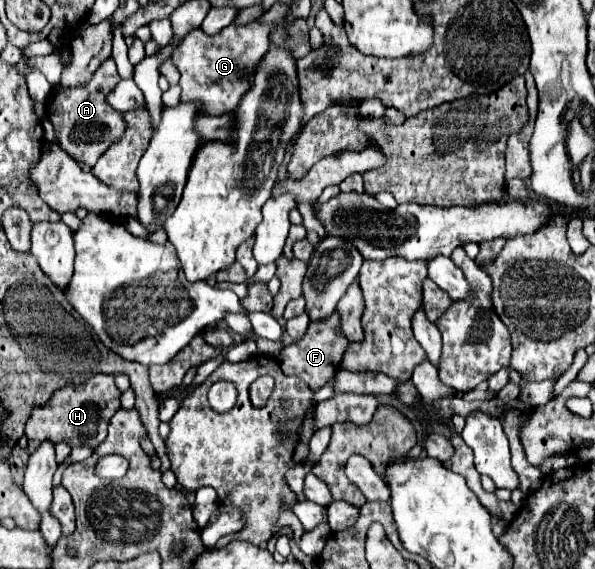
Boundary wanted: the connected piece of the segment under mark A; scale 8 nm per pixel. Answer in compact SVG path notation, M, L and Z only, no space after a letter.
M110 56L100 64L100 68L94 72L94 76L88 80L88 84L80 84L74 88L64 88L62 84L58 84L52 88L50 106L56 108L56 114L48 114L48 120L54 126L58 144L72 158L78 158L80 162L88 164L90 168L108 150L110 142L116 142L126 132L126 120L124 120L122 112L114 110L106 100L108 94L116 88L116 84L120 80L122 78L116 70L116 62Z

